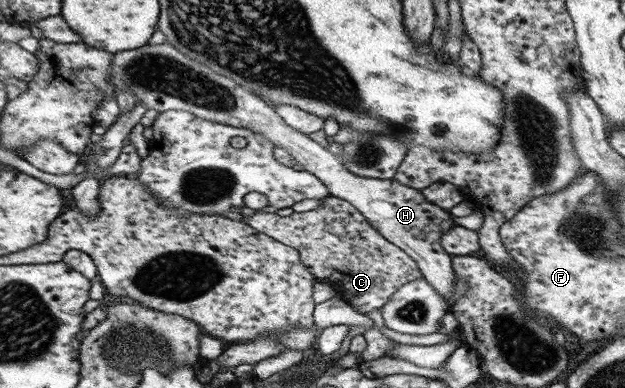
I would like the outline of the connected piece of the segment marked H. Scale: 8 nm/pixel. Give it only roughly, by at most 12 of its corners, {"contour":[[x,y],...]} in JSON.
{"contour":[[169,44],[113,53],[107,80],[158,113],[245,128],[401,248],[445,302],[455,223],[420,190],[346,171],[268,102]]}

